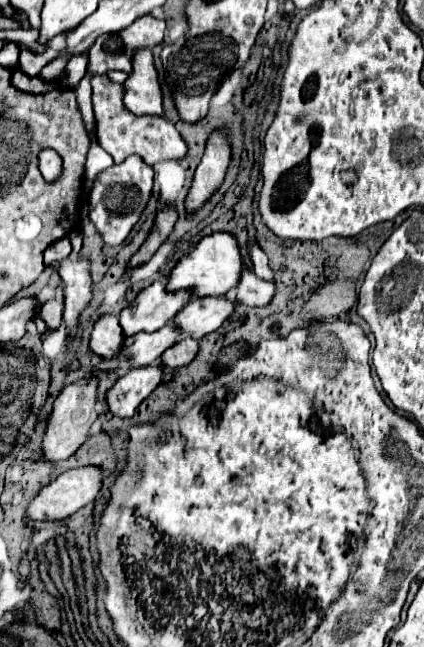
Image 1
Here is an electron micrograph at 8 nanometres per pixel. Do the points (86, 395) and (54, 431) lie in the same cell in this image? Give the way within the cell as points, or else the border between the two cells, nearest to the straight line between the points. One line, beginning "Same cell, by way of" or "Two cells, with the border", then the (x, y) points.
Same cell, by way of (80, 420)

